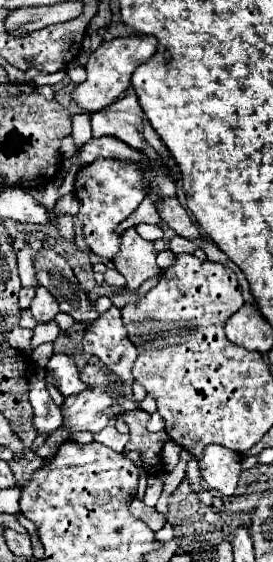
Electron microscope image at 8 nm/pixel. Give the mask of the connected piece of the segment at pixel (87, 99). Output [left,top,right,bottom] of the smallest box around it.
[74,35,158,113]

